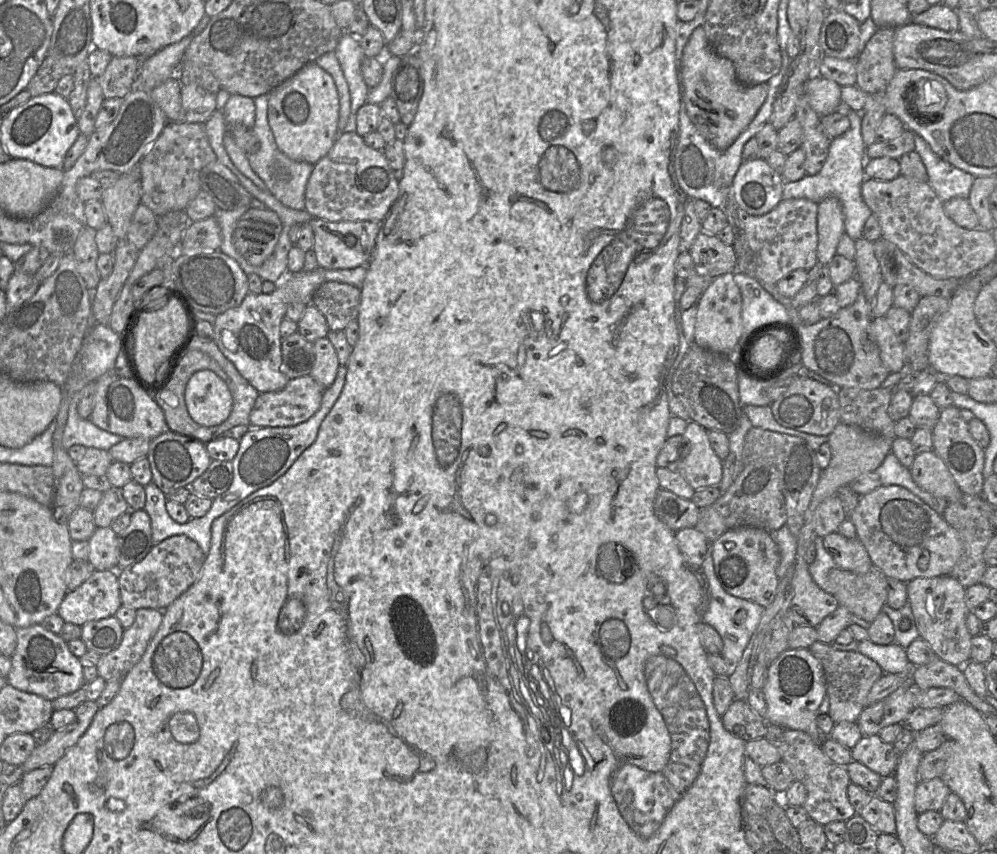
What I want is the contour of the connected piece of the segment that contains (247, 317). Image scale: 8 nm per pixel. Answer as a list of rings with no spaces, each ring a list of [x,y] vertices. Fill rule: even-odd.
[[[320,266],[313,271],[287,274],[273,292],[249,292],[239,306],[216,315],[213,324],[214,341],[224,356],[259,393],[281,390],[288,383],[289,379],[281,371],[281,322],[291,302],[311,304],[315,292],[324,282],[325,269]]]

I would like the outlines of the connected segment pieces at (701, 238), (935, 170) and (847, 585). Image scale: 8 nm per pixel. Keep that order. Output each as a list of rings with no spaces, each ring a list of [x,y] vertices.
[[[702,231],[695,239],[691,257],[698,273],[716,278],[737,270],[737,256],[733,246],[723,243],[718,236]]]
[[[915,134],[914,142],[914,150],[927,170],[927,181],[940,199],[945,202],[954,197],[968,198],[975,176],[939,157],[920,135]]]
[[[876,566],[864,574],[835,567],[829,572],[834,597],[855,616],[872,623],[887,604],[887,576]]]

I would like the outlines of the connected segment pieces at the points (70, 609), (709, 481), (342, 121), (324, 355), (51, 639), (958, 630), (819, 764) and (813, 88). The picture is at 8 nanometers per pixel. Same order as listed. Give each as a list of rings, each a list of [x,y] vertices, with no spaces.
[[[94,570],[80,586],[67,592],[56,614],[67,623],[82,626],[89,621],[115,616],[121,605],[118,572]]]
[[[688,421],[682,435],[682,459],[678,474],[695,491],[719,486],[722,479],[722,460],[712,449],[707,430],[694,421]]]
[[[334,51],[323,54],[315,62],[319,67],[328,72],[335,81],[340,101],[338,129],[339,134],[341,134],[345,132],[345,127],[351,112],[351,98],[348,83]]]
[[[328,337],[313,342],[315,360],[310,376],[324,389],[330,387],[336,379],[340,366],[336,350]]]
[[[32,625],[17,629],[16,635],[17,647],[11,657],[7,684],[50,701],[74,693],[85,685],[83,665],[58,634],[45,630],[41,625]]]
[[[950,575],[918,577],[907,582],[907,600],[911,605],[920,637],[929,644],[937,657],[958,667],[972,661],[972,635],[966,625],[970,609],[965,602],[965,590],[966,588]]]
[[[767,724],[765,738],[778,749],[781,761],[788,765],[796,780],[804,784],[807,798],[803,806],[811,819],[824,826],[832,821],[846,822],[856,815],[847,796],[851,781],[846,767],[834,763],[823,752],[821,743],[804,731],[775,724]]]
[[[814,75],[806,82],[804,94],[812,109],[820,117],[836,112],[842,104],[841,86],[820,75]]]

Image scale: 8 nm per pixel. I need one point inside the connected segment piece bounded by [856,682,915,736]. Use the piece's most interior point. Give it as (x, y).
(894, 709)

